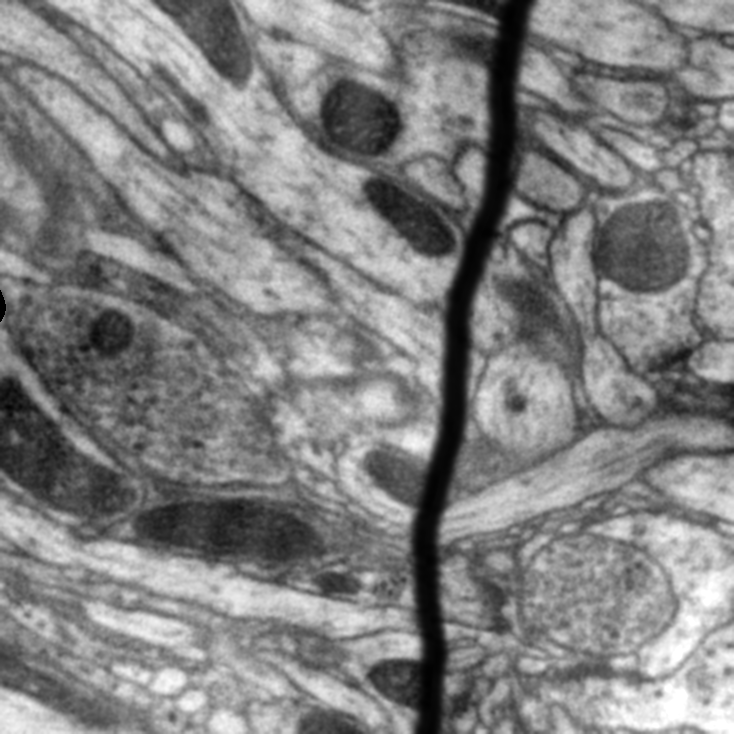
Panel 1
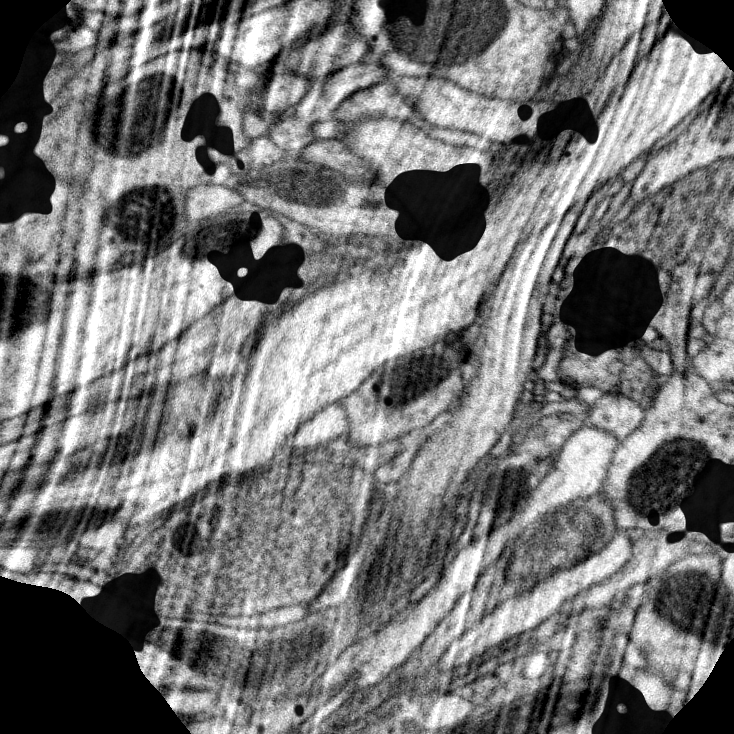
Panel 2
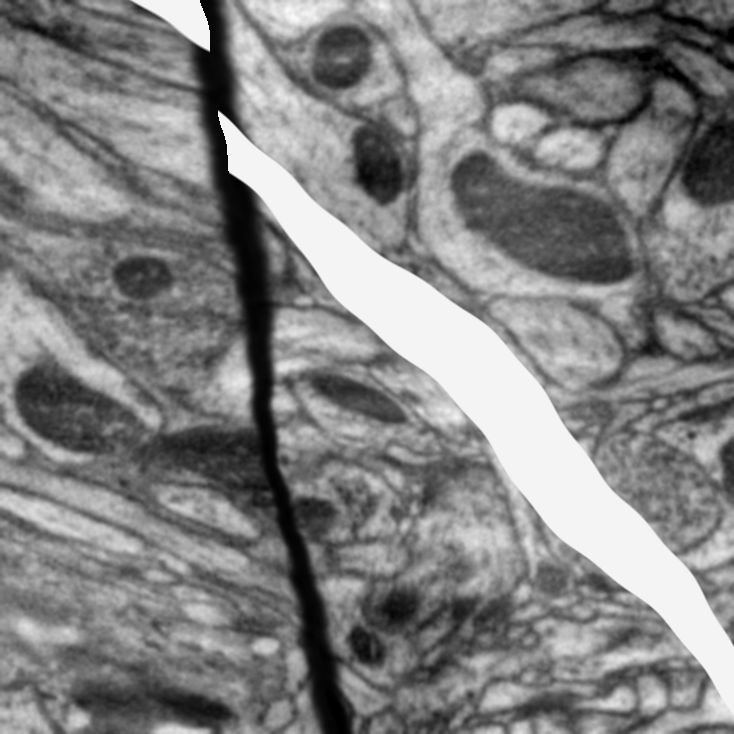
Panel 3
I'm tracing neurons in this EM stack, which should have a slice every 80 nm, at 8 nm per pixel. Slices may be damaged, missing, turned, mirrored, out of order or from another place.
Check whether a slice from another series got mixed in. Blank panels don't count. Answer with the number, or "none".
none

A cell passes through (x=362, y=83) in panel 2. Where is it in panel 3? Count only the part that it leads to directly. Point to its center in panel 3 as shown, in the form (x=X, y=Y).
(x=513, y=121)

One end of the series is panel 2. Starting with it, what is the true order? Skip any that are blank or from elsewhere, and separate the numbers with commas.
2, 1, 3

